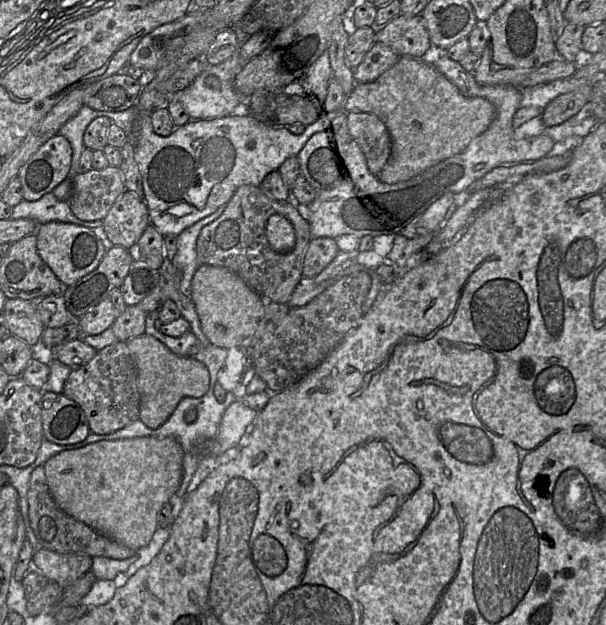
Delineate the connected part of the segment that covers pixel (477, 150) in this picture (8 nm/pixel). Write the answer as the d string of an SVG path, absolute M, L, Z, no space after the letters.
M431 45L431 51L432 58L424 60L432 63L461 93L469 97L486 98L494 105L496 116L493 122L459 154L435 164L409 180L395 184L384 183L371 173L361 147L352 138L348 168L340 184L328 191L317 191L315 199L307 205L312 239L336 239L342 235L353 235L358 239L397 235L443 195L457 195L504 163L520 163L546 157L553 148L555 141L545 135L514 138L513 117L520 108L522 87L509 84L481 85L476 81L474 73L466 71L458 61L446 54L447 50Z

